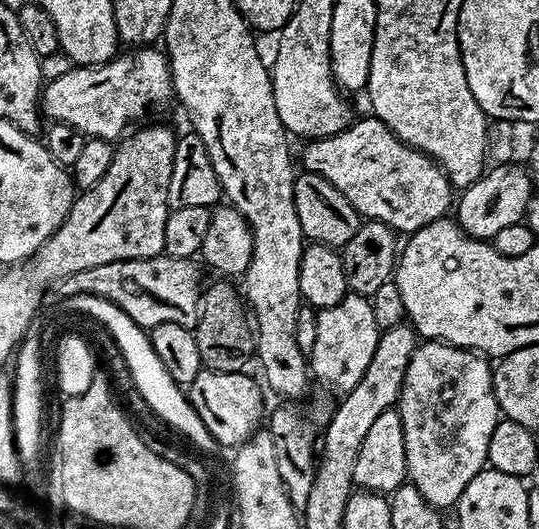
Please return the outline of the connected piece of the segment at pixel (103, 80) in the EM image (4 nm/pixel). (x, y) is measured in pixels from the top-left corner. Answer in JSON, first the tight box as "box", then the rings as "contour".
{"box":[42,45,174,141],"contour":[[[152,45],[137,46],[104,64],[73,66],[57,80],[47,80],[42,92],[43,114],[49,115],[52,123],[74,125],[86,137],[109,141],[119,140],[133,125],[147,120],[147,115],[164,117],[160,115],[166,114],[172,103],[174,107],[172,65],[163,50],[155,49]]]}

